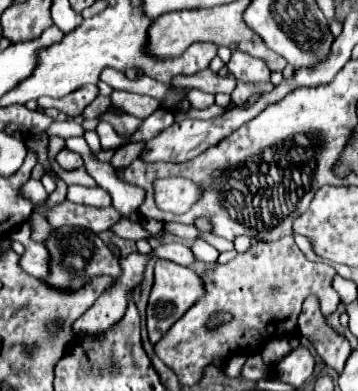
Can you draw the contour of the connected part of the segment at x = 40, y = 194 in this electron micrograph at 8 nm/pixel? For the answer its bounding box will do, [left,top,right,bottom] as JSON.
[20,178,48,210]

